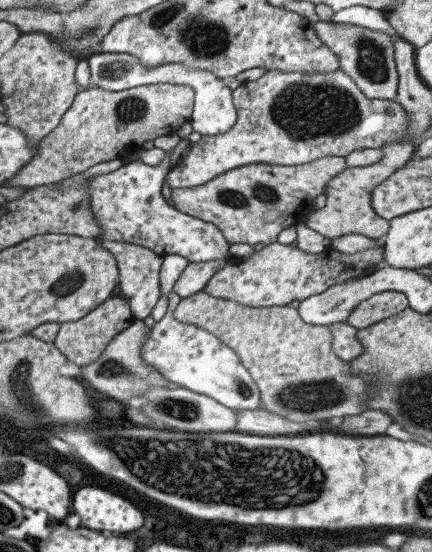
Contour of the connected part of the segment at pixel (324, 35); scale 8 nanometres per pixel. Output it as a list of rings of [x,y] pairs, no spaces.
[[[316,21],[313,29],[322,44],[339,60],[340,70],[348,75],[358,90],[369,99],[393,100],[397,91],[397,72],[393,59],[393,40],[385,32],[362,28],[355,24]]]

